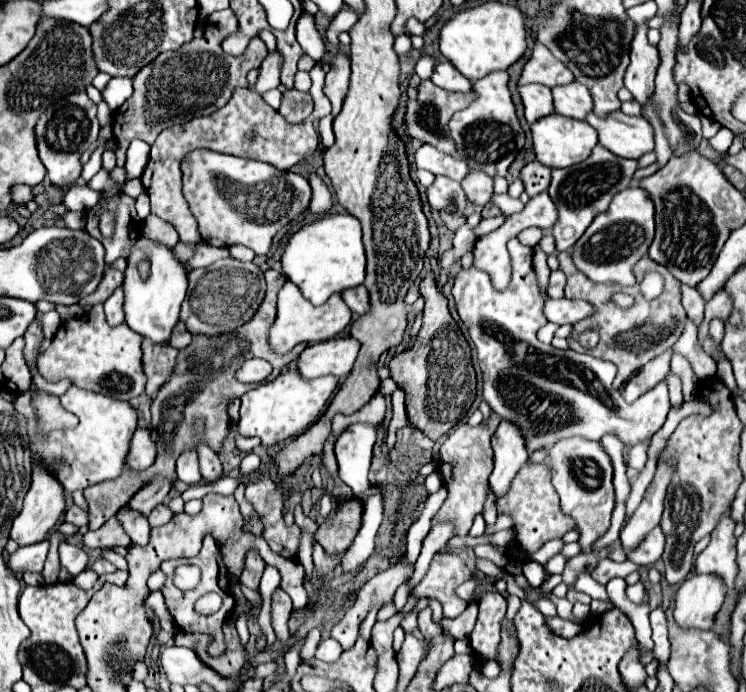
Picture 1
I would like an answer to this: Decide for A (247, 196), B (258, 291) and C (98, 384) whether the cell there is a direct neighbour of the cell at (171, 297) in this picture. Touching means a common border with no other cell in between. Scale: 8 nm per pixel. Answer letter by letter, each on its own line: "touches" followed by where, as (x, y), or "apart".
A: apart
B: touches (185, 293)
C: touches (133, 330)

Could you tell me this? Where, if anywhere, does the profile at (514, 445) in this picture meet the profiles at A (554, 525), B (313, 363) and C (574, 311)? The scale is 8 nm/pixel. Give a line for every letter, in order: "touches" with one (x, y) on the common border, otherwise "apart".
A: touches (513, 479)
B: apart
C: apart

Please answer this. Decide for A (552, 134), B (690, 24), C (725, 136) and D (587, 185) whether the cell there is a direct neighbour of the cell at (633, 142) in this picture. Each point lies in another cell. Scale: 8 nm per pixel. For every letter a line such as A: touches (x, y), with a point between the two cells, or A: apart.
A: touches (593, 128)
B: apart
C: apart
D: touches (616, 154)

